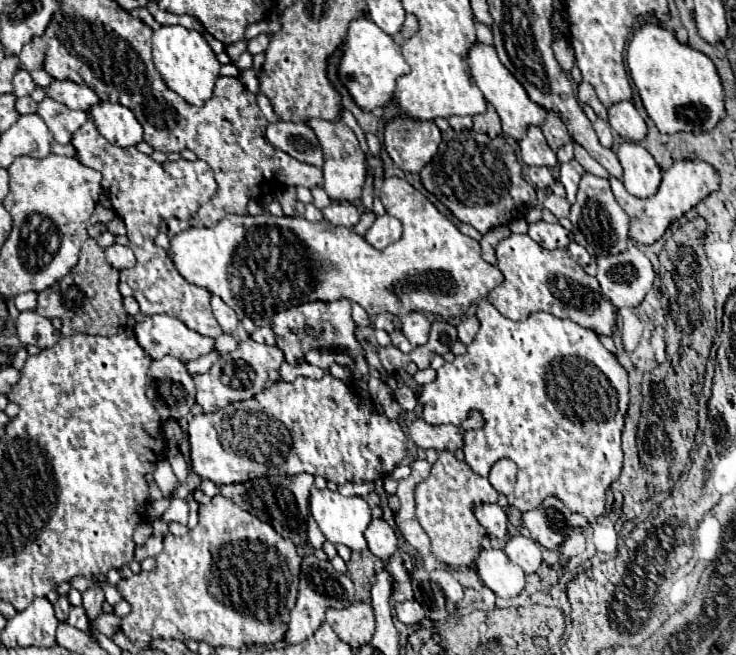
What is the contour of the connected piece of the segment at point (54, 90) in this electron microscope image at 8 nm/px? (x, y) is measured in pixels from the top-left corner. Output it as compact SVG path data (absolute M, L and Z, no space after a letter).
M53 81L51 87L47 89L47 95L69 109L79 109L79 111L89 111L93 105L101 103L101 99L95 95L93 89L87 85L77 85L73 81Z

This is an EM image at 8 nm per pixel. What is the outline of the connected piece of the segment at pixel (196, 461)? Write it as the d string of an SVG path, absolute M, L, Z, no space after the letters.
M325 375L323 379L307 379L307 377L297 377L293 383L283 383L283 381L277 381L273 383L269 389L257 393L255 397L247 399L247 401L237 401L237 403L231 403L231 419L219 423L221 427L221 435L217 435L217 425L211 421L209 415L195 415L191 421L189 421L189 429L187 429L187 435L189 435L189 445L191 445L191 469L201 477L201 479L209 479L217 485L229 485L229 483L243 483L243 481L249 481L253 477L265 477L265 475L299 475L299 473L309 473L309 475L321 475L325 477L327 481L333 481L337 485L345 485L347 481L351 483L367 483L367 481L377 481L377 479L383 479L385 475L389 475L397 463L403 461L405 457L405 435L399 427L397 421L389 421L385 415L375 415L373 413L373 407L371 407L371 401L367 399L361 399L357 395L351 393L351 389L339 381L339 379L333 379L331 375Z

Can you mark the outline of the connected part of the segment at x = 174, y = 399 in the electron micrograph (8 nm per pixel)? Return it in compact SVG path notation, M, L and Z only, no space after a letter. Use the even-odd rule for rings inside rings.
M175 357L153 361L147 373L147 397L163 421L179 421L195 405L193 377Z

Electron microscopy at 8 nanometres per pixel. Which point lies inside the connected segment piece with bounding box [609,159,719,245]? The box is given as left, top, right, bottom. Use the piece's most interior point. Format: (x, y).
(687, 182)

